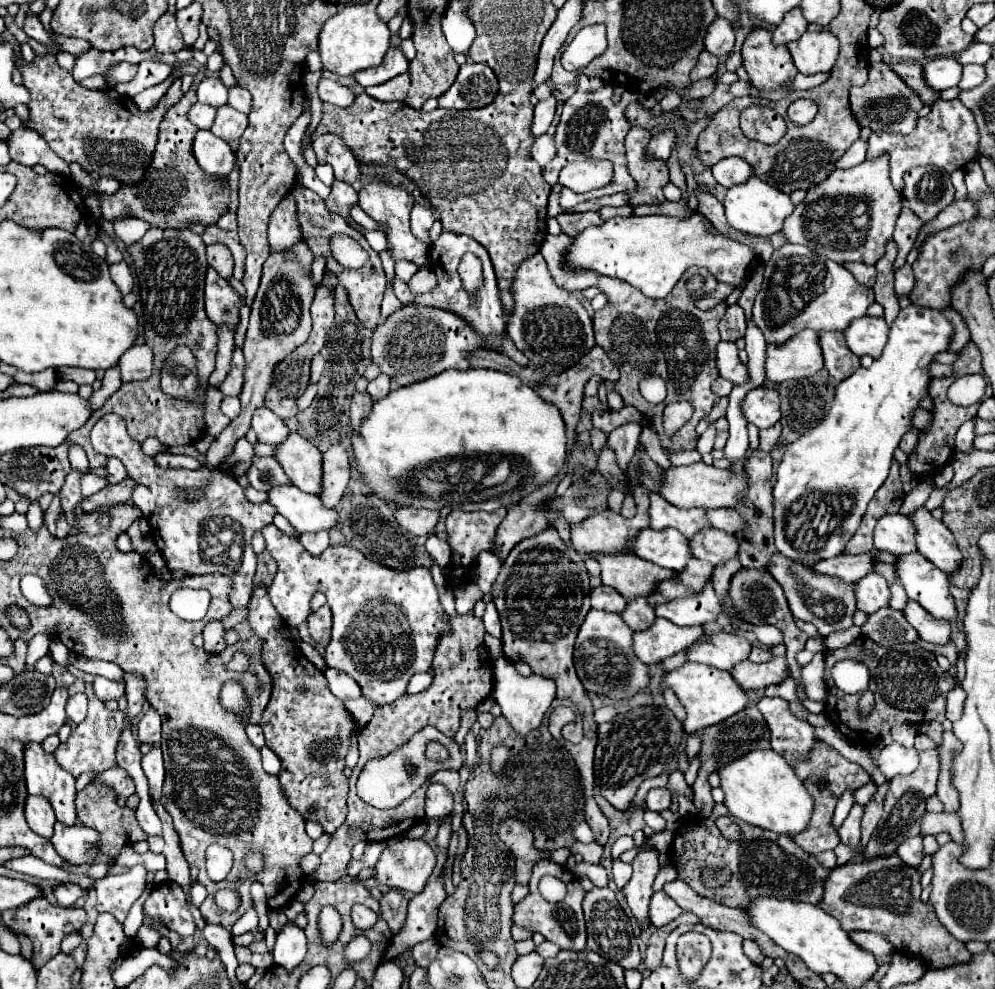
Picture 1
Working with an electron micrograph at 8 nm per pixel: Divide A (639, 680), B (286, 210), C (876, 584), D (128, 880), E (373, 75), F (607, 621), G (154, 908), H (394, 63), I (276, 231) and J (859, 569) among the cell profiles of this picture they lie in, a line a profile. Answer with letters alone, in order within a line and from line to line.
A F
B I
C
D
E H
G
J

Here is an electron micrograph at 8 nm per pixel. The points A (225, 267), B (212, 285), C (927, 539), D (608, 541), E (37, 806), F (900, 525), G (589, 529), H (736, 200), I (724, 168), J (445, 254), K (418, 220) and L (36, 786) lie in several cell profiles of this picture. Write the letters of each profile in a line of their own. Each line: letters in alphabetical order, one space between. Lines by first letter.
A
B
C
D G
E
F
H
I
J
K
L

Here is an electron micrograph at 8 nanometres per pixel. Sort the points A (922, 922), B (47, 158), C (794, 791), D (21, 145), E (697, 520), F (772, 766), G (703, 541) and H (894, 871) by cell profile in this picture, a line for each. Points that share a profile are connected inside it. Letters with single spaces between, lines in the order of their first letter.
A H
B D
C F
E
G

